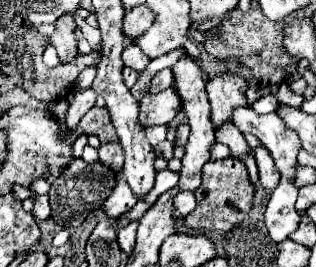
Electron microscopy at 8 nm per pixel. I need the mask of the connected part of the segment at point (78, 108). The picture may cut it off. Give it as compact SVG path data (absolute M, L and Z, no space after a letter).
M74 89L72 93L68 93L68 97L70 97L70 111L66 117L66 127L70 131L76 131L84 113L94 107L96 93L92 89Z

